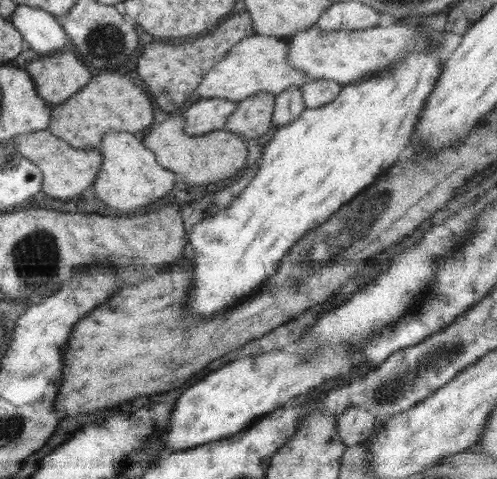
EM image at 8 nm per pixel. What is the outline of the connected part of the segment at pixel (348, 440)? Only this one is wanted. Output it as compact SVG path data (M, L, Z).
M350 406L337 416L336 428L342 442L350 447L367 440L378 422L379 418L369 414L368 410Z

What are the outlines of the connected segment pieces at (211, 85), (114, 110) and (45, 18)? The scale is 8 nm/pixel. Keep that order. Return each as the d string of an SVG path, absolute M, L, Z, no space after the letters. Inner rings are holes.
M255 33L234 44L228 54L204 74L195 93L202 99L224 98L241 101L257 92L272 92L276 96L286 88L301 87L305 83L304 71L289 66L286 56L288 56L286 38Z
M104 72L92 76L84 88L80 88L66 102L51 109L48 130L74 148L99 149L108 132L124 131L136 134L153 125L154 108L146 92L134 84L128 76L116 72Z
M20 4L14 10L11 22L22 35L25 47L34 50L37 56L50 56L71 47L59 18L50 12Z

